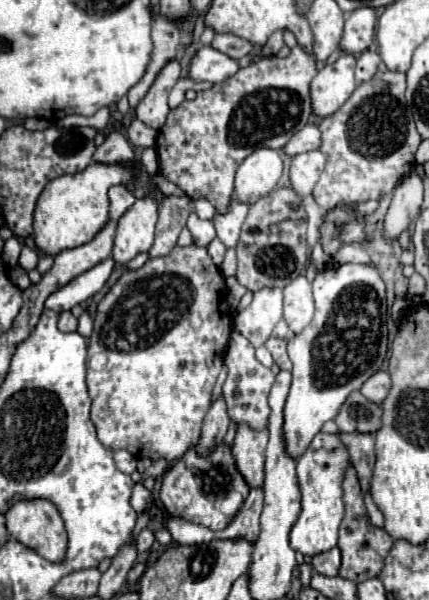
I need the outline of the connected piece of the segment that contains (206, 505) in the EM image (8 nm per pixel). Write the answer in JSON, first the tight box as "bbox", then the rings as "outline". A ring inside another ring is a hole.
{"bbox":[161,443,249,531],"outline":[[[221,443],[211,455],[199,457],[197,451],[191,447],[165,475],[161,485],[161,503],[169,515],[181,515],[187,521],[205,525],[213,531],[219,531],[231,523],[231,515],[225,515],[221,511],[221,501],[227,493],[237,491],[239,495],[247,497],[249,485],[241,477],[241,473],[235,467],[231,447]]]}

